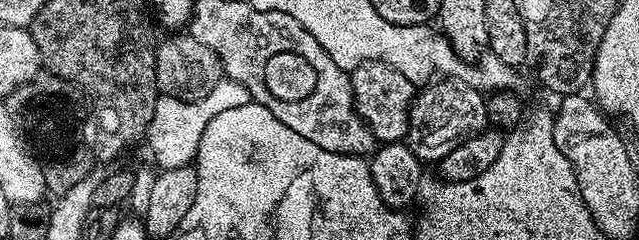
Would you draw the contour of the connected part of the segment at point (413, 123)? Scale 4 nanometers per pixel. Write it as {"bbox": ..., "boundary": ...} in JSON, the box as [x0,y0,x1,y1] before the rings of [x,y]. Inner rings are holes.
{"bbox":[406,80,488,164],"boundary":[[[435,80],[430,84],[424,85],[415,95],[415,101],[411,104],[411,113],[407,116],[407,136],[406,143],[411,147],[413,156],[417,156],[419,161],[424,164],[437,164],[457,144],[469,140],[475,134],[480,134],[482,130],[488,129],[487,121],[487,98],[484,91],[461,80]]]}

